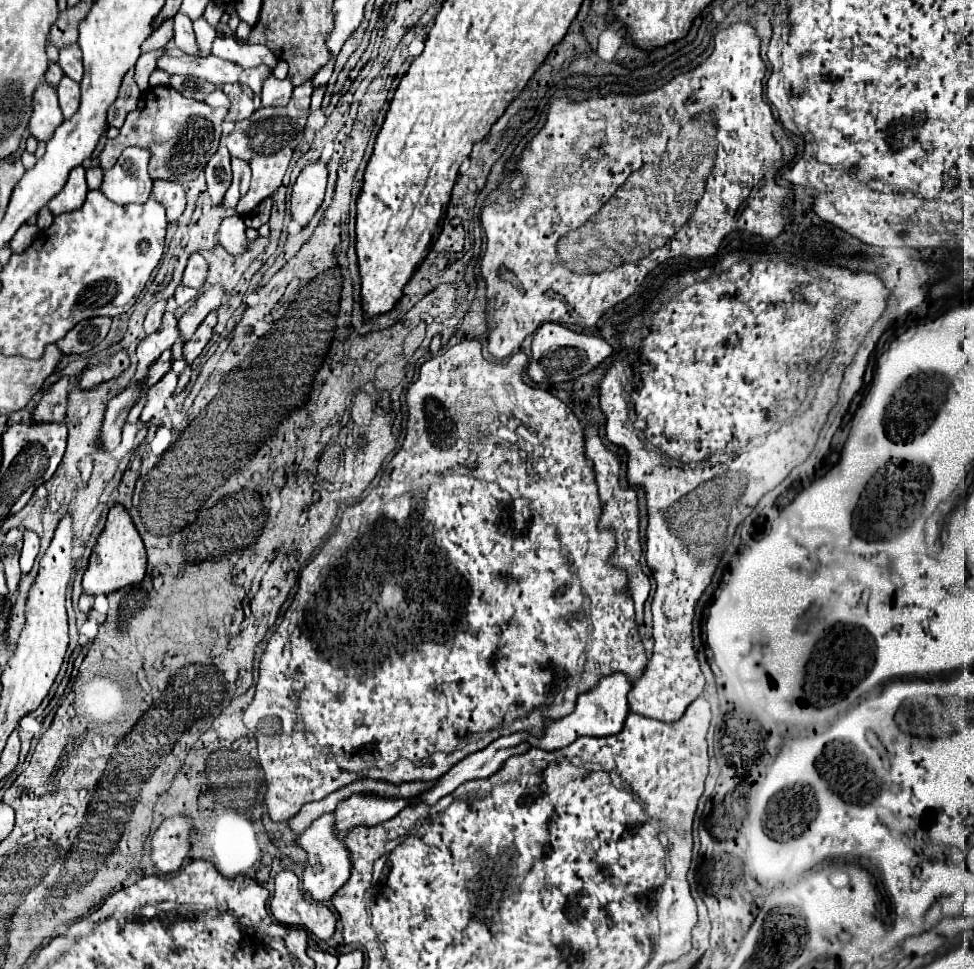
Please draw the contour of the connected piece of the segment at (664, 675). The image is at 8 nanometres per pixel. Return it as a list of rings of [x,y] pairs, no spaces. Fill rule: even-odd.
[[[733,250],[721,262],[717,262],[715,266],[707,264],[703,268],[693,268],[693,270],[681,272],[679,276],[671,276],[669,280],[665,280],[659,294],[655,294],[653,300],[643,308],[643,312],[639,312],[631,320],[619,322],[619,324],[627,324],[627,326],[615,324],[615,332],[619,334],[621,346],[619,346],[615,358],[613,358],[613,364],[607,368],[605,376],[599,380],[599,408],[603,410],[603,414],[607,418],[607,422],[605,422],[607,438],[615,446],[619,446],[627,452],[627,482],[629,482],[629,486],[641,486],[645,490],[647,522],[649,522],[647,524],[647,554],[645,554],[645,560],[647,560],[647,566],[651,568],[653,578],[657,582],[657,592],[655,592],[653,606],[651,606],[653,608],[655,648],[653,648],[653,656],[649,660],[649,666],[645,668],[645,674],[641,676],[641,680],[637,680],[633,684],[633,690],[627,696],[629,698],[629,712],[641,714],[641,716],[647,716],[647,718],[653,718],[653,720],[659,720],[659,722],[675,722],[685,714],[687,706],[703,692],[705,676],[699,668],[699,660],[697,660],[695,648],[693,648],[695,604],[701,598],[701,594],[705,592],[705,588],[711,584],[713,572],[715,572],[723,552],[731,544],[737,526],[753,512],[753,508],[757,506],[757,502],[761,500],[763,494],[767,494],[777,484],[781,484],[787,478],[787,474],[795,466],[805,462],[807,456],[811,454],[811,450],[817,442],[819,430],[827,422],[827,414],[837,402],[837,388],[841,384],[843,370],[851,364],[859,344],[865,340],[871,326],[881,318],[881,314],[887,306],[887,302],[885,302],[887,294],[889,292],[883,292],[883,286],[881,286],[881,282],[875,274],[851,272],[849,268],[827,266],[827,264],[819,264],[819,262],[803,262],[803,260],[795,259],[794,256],[775,256],[775,254],[751,256],[751,254]],[[833,344],[835,344],[833,356],[831,356],[829,364],[823,368],[821,362],[829,354]],[[675,462],[681,462],[681,464],[687,464],[687,466],[693,466],[693,468],[679,468]]]

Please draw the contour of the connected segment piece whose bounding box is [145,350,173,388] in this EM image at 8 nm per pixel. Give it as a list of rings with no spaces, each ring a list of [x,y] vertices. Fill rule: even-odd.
[[[165,350],[163,354],[161,354],[161,358],[149,368],[149,378],[145,380],[145,388],[149,388],[149,386],[153,386],[153,384],[157,384],[169,370],[171,370],[171,360],[173,360],[173,356],[171,356],[171,350]]]

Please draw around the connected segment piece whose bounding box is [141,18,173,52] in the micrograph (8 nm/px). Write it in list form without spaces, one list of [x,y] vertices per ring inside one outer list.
[[[167,18],[167,20],[163,20],[161,26],[153,32],[153,36],[143,42],[141,50],[143,50],[143,52],[161,50],[161,48],[165,48],[171,40],[173,40],[173,18]]]

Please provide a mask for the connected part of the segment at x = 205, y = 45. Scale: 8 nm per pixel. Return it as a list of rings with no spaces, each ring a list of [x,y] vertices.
[[[199,18],[193,22],[193,30],[197,34],[197,46],[199,46],[199,56],[209,56],[211,54],[211,44],[215,40],[215,30],[205,22],[205,18]]]

